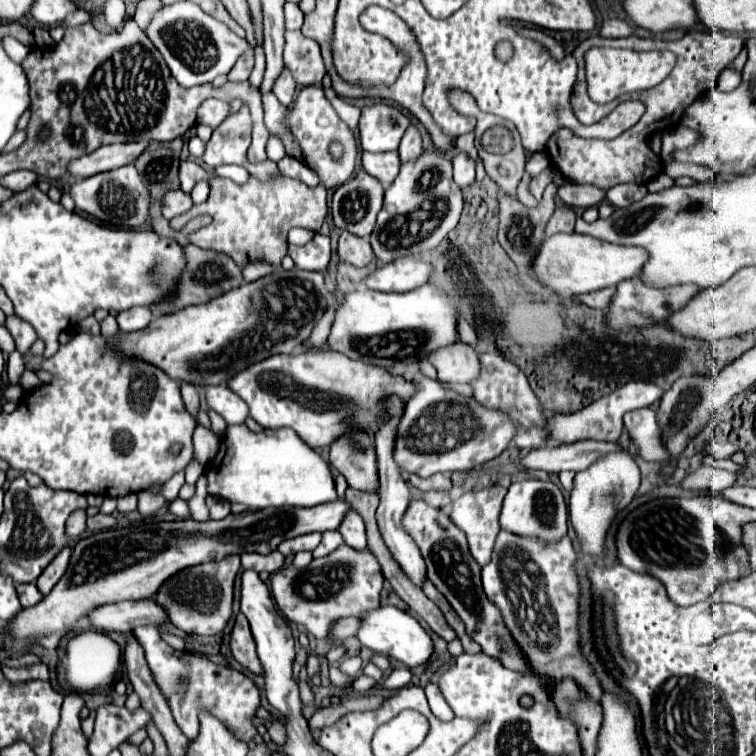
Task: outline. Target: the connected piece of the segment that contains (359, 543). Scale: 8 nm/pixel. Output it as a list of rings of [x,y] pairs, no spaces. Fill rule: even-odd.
[[[351,512],[345,516],[343,524],[339,526],[339,532],[343,534],[345,544],[349,544],[355,550],[367,550],[367,534],[363,518],[357,512]]]

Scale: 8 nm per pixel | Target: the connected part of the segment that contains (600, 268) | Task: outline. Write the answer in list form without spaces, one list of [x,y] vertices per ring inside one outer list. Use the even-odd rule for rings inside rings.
[[[553,234],[543,240],[543,246],[533,262],[533,272],[539,280],[557,294],[585,294],[601,288],[613,288],[625,278],[637,276],[649,254],[639,246],[611,244],[587,234]]]

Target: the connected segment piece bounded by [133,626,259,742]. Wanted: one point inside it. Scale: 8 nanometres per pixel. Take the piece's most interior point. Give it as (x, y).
(191, 683)

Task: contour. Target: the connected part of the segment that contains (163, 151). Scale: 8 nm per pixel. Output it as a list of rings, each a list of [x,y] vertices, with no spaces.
[[[177,138],[177,140],[173,140],[173,150],[171,150],[171,146],[167,144],[167,142],[151,142],[145,150],[143,150],[143,154],[133,162],[135,164],[135,168],[139,170],[139,174],[143,176],[143,180],[145,180],[145,184],[147,184],[147,188],[149,188],[149,192],[151,192],[151,204],[150,204],[150,223],[152,229],[162,237],[167,237],[175,240],[178,244],[182,246],[186,246],[189,244],[187,239],[187,234],[189,232],[193,232],[193,230],[197,230],[197,218],[195,220],[191,220],[185,228],[183,228],[183,232],[176,232],[169,226],[167,220],[165,220],[162,216],[161,212],[161,202],[163,196],[169,192],[169,190],[177,190],[179,188],[179,176],[177,176],[177,172],[179,172],[179,156],[181,156],[181,146],[183,146],[183,140],[181,138]]]

